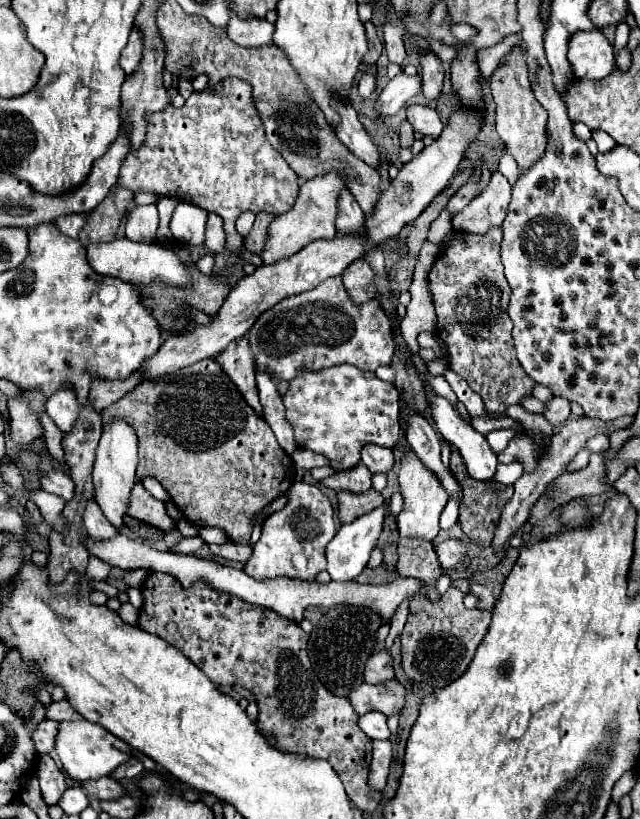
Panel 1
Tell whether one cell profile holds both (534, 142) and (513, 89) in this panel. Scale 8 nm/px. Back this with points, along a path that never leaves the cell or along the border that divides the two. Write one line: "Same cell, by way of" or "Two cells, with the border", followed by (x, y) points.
Same cell, by way of (518, 134)

